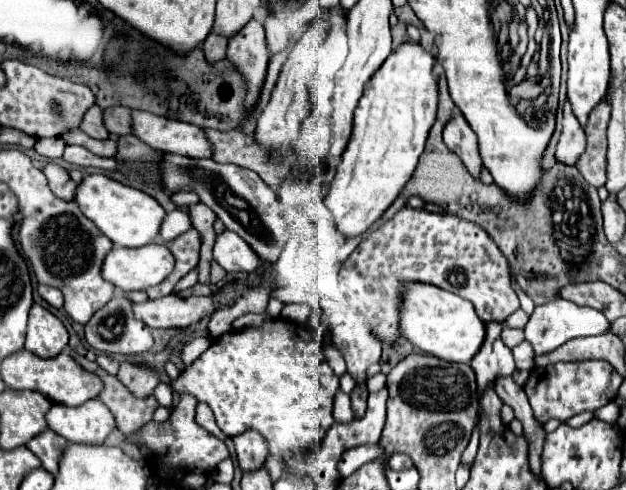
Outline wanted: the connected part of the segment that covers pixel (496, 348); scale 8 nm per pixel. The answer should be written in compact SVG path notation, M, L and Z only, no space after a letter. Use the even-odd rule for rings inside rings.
M488 321L486 323L486 339L480 347L480 351L472 359L472 369L478 377L478 389L492 385L498 375L512 375L514 373L514 359L512 351L502 343L500 339L502 323L500 321Z

